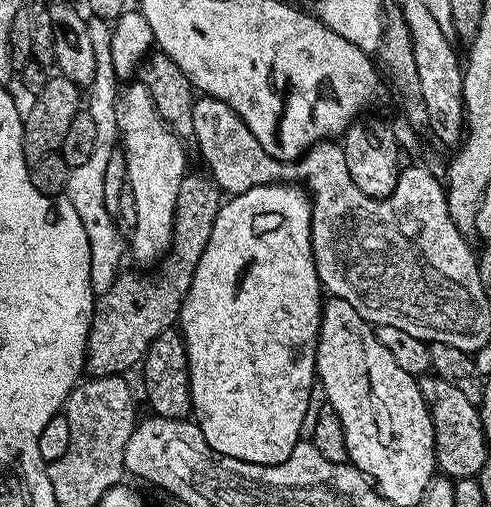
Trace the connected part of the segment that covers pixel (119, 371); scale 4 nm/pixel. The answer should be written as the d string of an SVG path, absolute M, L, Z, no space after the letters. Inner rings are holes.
M194 172L187 173L186 179L180 184L180 192L176 196L176 216L174 217L174 239L170 241L170 252L162 259L160 265L157 267L155 278L137 278L134 274L123 273L114 283L112 288L108 288L108 292L104 292L95 301L94 315L90 321L90 335L86 341L86 364L85 369L88 371L90 378L113 378L115 376L125 375L125 370L130 370L139 365L142 359L146 356L146 349L152 344L152 340L156 340L156 336L160 336L160 332L171 329L179 321L182 313L182 305L188 296L188 288L192 288L192 276L196 276L196 264L200 264L200 256L204 256L204 248L208 248L208 240L212 236L212 224L216 220L218 210L221 208L224 201L223 191L218 189L217 184L214 183L213 178L207 176L205 173L194 174Z

